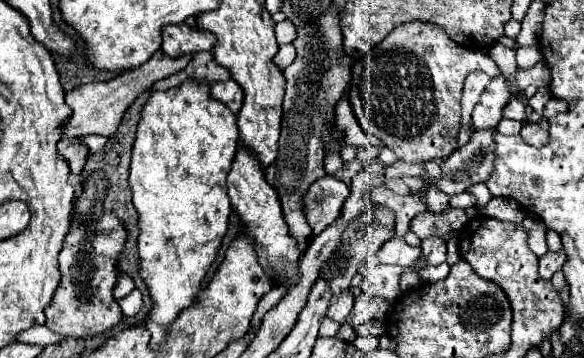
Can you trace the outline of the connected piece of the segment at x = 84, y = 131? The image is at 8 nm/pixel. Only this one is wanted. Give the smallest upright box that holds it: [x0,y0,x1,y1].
[62,51,192,139]

